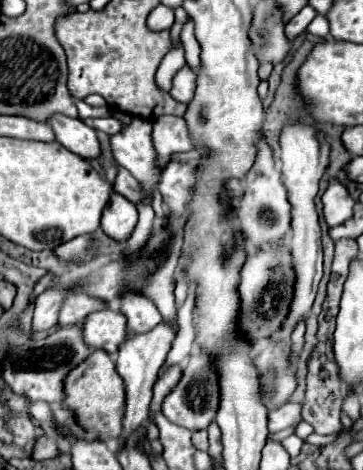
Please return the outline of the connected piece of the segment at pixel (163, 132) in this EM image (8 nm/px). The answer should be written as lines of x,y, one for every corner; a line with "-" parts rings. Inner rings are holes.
166,115
166,117
160,117
158,121
154,121
152,141
154,141
156,163
158,163
160,171
164,169
164,165
170,161
170,157
174,153
190,151
194,147
186,121
182,117
174,117
174,115

